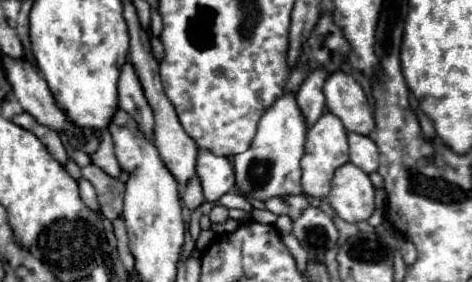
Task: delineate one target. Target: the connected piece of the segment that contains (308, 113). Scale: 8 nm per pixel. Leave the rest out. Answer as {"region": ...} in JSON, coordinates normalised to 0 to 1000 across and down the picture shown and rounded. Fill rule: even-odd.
{"region":[[[672,241],[672,248],[655,255],[646,291],[629,319],[629,369],[650,418],[650,447],[667,440],[667,426],[676,426],[676,411],[689,397],[684,298],[693,284],[693,262],[697,255],[684,248],[684,241]]]}

